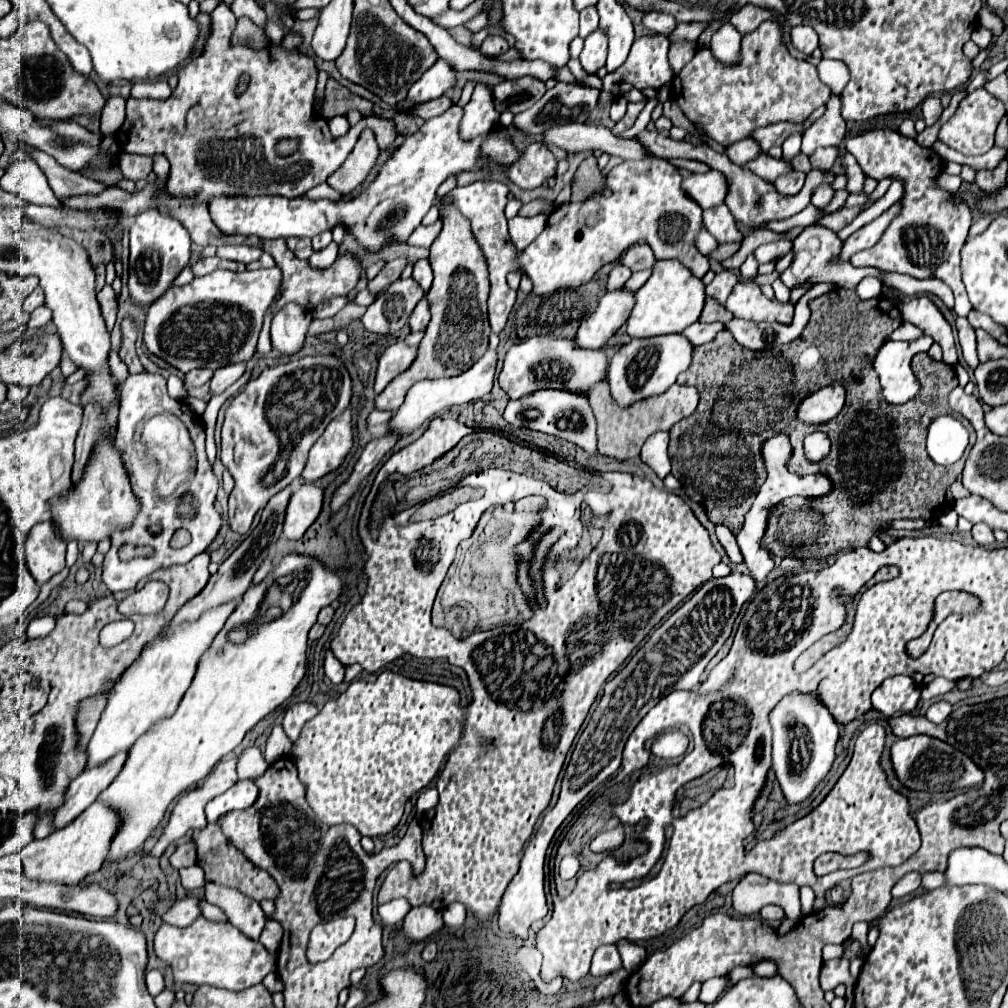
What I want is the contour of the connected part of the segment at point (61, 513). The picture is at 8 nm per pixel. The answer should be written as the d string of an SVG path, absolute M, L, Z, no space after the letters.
M108 438L100 440L94 448L94 456L86 466L84 478L78 486L68 490L68 496L54 500L54 520L60 528L62 538L74 538L84 542L100 542L110 536L110 530L116 526L130 524L138 512L138 500L134 498L128 482L128 474L124 472L124 464L120 454L116 452L114 442Z

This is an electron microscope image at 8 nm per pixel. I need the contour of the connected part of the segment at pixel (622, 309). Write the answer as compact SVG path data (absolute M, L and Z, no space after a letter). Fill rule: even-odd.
M626 286L614 292L606 292L598 302L598 310L580 324L576 344L580 348L602 348L628 320L632 308L634 292Z

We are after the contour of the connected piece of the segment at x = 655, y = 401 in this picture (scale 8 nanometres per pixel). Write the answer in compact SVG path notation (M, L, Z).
M608 382L598 384L588 396L590 406L594 408L596 424L598 424L598 428L596 428L596 432L598 432L598 454L608 456L608 458L616 458L616 460L636 458L648 436L652 436L654 432L660 432L660 430L668 432L672 428L672 424L690 416L694 412L694 408L698 406L698 398L700 396L698 396L698 390L694 386L674 384L674 388L670 388L668 392L660 394L660 396L646 398L642 402L636 402L630 408L618 408L618 404L610 398Z

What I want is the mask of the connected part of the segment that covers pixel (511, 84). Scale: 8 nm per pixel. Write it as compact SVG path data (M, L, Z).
M518 78L518 80L504 80L492 88L494 92L494 108L498 112L510 110L512 114L520 114L534 106L546 92L544 82L536 78Z

